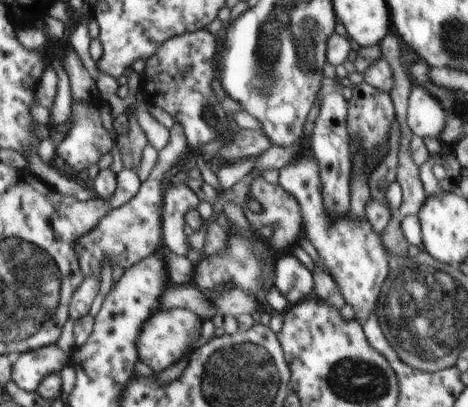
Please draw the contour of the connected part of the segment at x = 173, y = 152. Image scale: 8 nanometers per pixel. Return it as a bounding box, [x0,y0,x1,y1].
[74,122,187,278]

